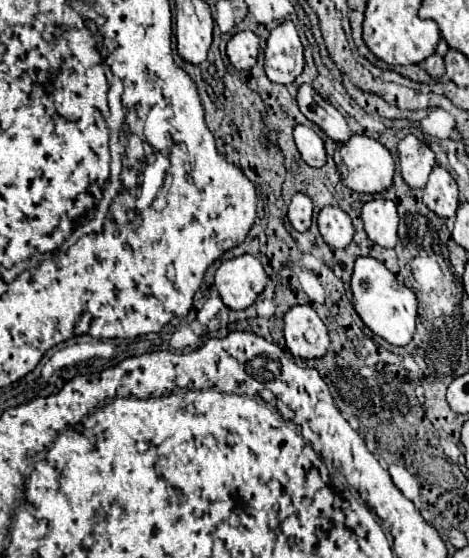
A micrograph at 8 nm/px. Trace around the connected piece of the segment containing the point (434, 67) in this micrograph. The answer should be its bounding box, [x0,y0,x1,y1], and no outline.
[422,53,444,79]

